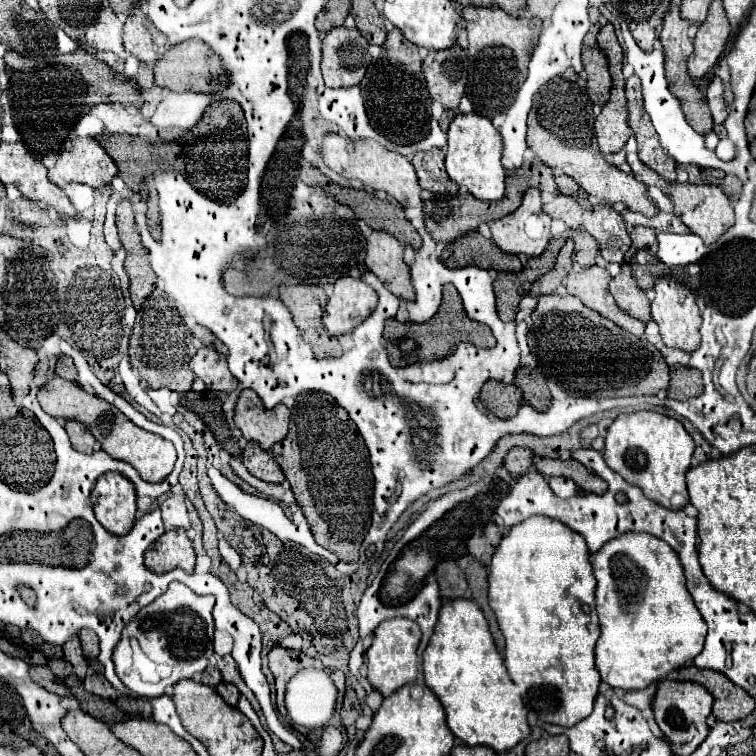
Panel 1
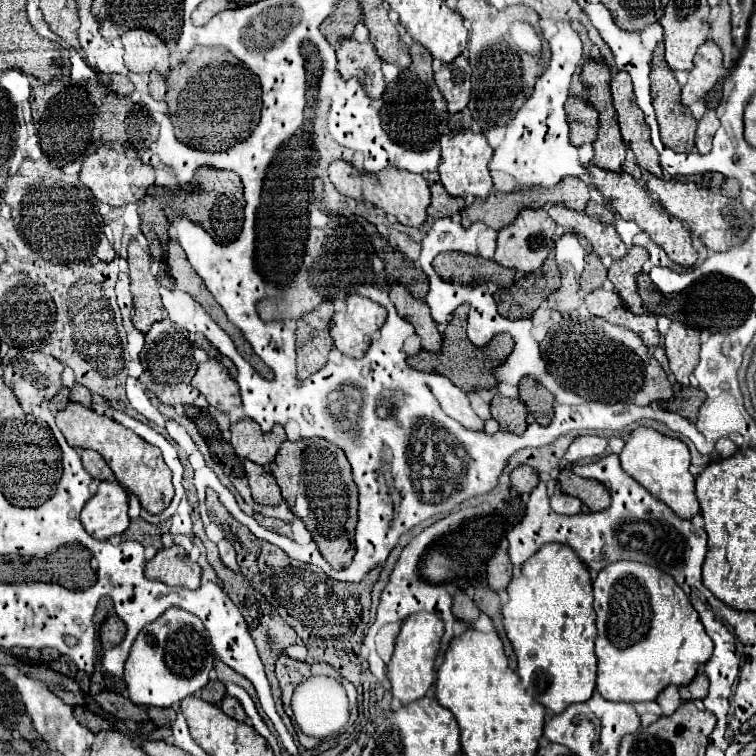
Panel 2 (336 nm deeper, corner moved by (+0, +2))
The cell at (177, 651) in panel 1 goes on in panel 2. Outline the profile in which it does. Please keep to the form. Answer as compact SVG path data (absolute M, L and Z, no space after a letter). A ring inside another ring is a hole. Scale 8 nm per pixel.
M172 606L156 622L150 622L140 630L138 638L134 640L134 644L130 648L130 656L126 660L126 666L124 666L124 680L126 680L130 700L134 704L168 708L172 704L178 704L182 698L196 694L200 688L204 688L212 666L214 666L214 652L212 652L210 640L206 636L204 622L184 608Z

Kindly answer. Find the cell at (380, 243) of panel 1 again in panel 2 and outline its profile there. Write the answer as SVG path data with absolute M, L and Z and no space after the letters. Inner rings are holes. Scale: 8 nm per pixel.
M400 282L390 284L390 300L394 302L398 314L408 320L416 334L422 340L422 348L428 352L440 352L442 346L442 334L436 328L436 322L430 316L428 304L424 300L414 298L406 286L400 286Z

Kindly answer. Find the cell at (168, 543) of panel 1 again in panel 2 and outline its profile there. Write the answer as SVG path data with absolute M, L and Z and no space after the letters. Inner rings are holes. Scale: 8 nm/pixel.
M178 544L160 550L148 560L144 574L150 580L160 580L170 586L186 586L192 590L200 586L200 566L192 562Z

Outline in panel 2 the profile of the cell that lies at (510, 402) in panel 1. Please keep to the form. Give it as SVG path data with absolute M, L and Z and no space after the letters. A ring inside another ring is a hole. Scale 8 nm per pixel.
M494 394L492 398L492 418L500 424L502 430L522 434L528 426L526 422L526 406L520 398L504 398Z

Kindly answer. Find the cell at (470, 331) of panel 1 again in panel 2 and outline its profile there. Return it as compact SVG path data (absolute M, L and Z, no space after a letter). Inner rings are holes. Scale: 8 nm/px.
M462 304L456 308L452 322L444 330L444 340L442 340L442 350L440 352L428 352L420 350L418 354L408 358L408 364L420 372L436 372L444 374L450 378L456 386L460 386L464 392L472 392L478 388L494 388L494 378L492 378L492 368L500 364L514 348L514 340L510 334L498 334L494 336L484 348L474 346L466 338L466 316L468 316L468 306ZM498 360L498 362L496 362Z

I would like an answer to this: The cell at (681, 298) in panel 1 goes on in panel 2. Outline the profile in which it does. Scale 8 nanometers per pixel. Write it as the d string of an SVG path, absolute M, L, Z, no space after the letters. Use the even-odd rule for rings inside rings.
M672 322L664 338L664 350L666 350L666 358L668 358L672 374L682 386L688 386L690 384L688 374L698 364L700 332L680 322Z

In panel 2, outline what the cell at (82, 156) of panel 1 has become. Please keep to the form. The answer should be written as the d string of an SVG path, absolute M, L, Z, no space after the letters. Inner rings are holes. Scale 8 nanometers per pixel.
M102 144L90 156L84 158L84 164L82 164L78 176L80 176L80 182L92 190L96 200L110 204L110 206L124 206L128 202L138 202L146 194L146 190L152 184L156 184L152 166L144 164L138 158L130 160L122 152L116 152L114 148L110 148L106 144Z

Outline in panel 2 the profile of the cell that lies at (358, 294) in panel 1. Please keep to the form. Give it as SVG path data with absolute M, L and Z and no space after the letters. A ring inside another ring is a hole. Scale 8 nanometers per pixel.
M352 294L346 298L344 312L336 312L330 322L330 336L336 348L352 358L362 358L370 348L372 336L386 322L384 306L370 298Z

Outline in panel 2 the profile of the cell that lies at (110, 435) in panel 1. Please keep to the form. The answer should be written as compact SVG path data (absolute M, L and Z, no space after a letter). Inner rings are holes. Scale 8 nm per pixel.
M68 402L68 406L56 414L56 424L62 430L62 434L70 446L92 448L98 454L102 454L102 458L112 468L116 480L122 486L130 488L138 496L140 504L150 514L158 514L170 504L170 500L174 496L172 472L166 466L160 450L156 450L156 446L152 446L146 440L142 440L140 436L132 434L132 430L124 428L120 422L116 422L104 414L96 414L92 408L86 408L76 402Z

